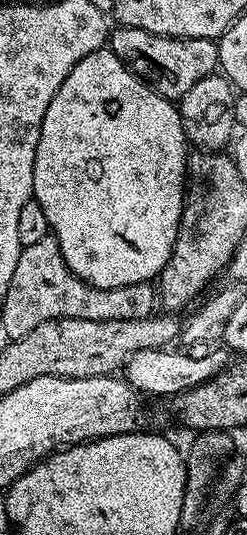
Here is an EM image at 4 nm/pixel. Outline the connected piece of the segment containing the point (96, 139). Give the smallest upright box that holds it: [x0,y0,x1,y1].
[33,47,187,288]

